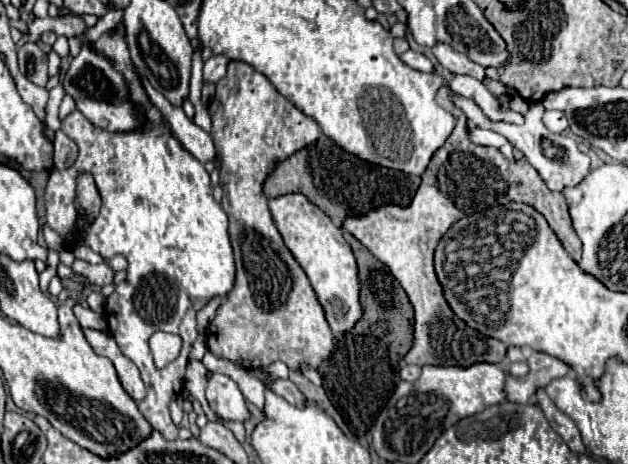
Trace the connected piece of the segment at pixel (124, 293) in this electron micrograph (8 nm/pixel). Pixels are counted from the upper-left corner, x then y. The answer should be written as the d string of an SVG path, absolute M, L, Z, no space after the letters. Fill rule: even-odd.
M118 23L112 31L104 33L100 41L94 43L94 53L106 55L112 65L124 75L126 85L128 85L128 99L142 109L142 125L134 131L126 133L108 133L100 127L94 127L86 117L66 117L62 121L62 131L76 141L78 145L78 159L74 167L66 171L52 171L46 193L44 193L44 203L46 203L46 225L54 229L66 243L76 245L88 245L92 251L100 253L104 259L112 259L114 255L124 255L128 259L128 275L122 285L114 289L114 293L106 299L106 321L110 325L110 333L114 335L120 351L140 369L142 381L146 385L146 399L138 403L140 413L146 417L146 421L164 435L164 439L176 439L178 437L178 427L172 423L168 405L170 401L180 395L182 391L182 379L184 379L184 367L188 361L190 345L198 335L196 327L196 313L214 297L220 295L224 297L232 285L234 285L234 259L232 259L232 247L228 239L228 217L222 211L220 203L214 201L212 197L212 185L210 185L210 175L206 173L204 165L188 153L182 143L174 137L170 127L166 125L166 119L162 113L152 105L150 97L146 95L142 81L132 65L126 41L124 41L124 25ZM88 173L94 177L98 193L102 197L102 207L98 215L88 223L84 231L78 231L78 219L82 215L80 203L78 203L78 193L76 193L76 183L78 175ZM156 331L166 331L166 333L178 333L184 339L182 351L178 359L164 369L156 369L152 363L150 355L150 345L148 339Z

